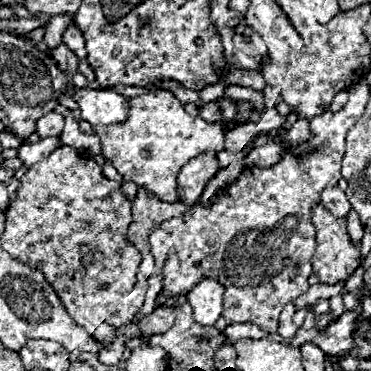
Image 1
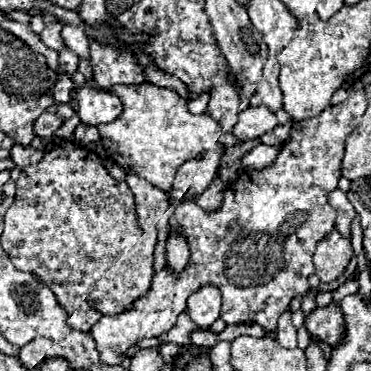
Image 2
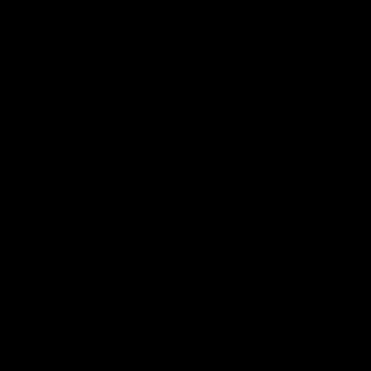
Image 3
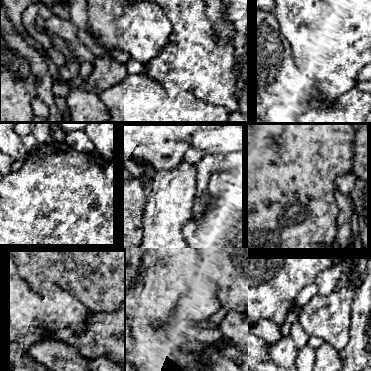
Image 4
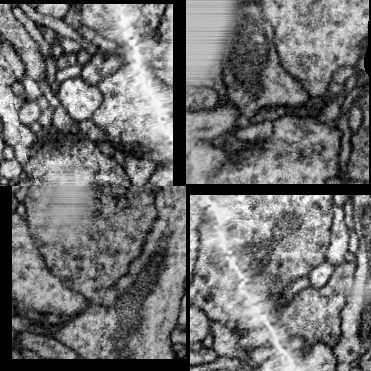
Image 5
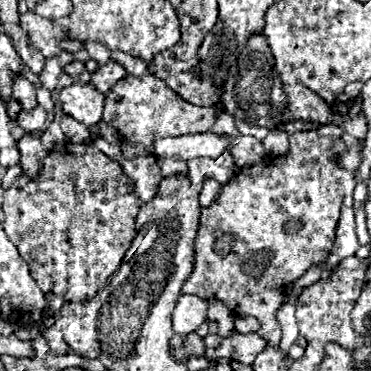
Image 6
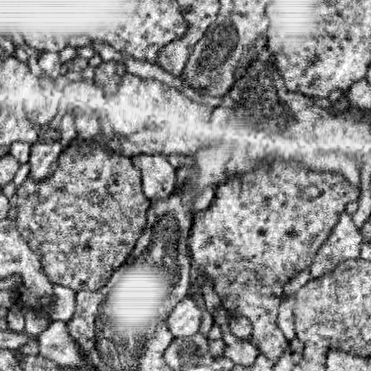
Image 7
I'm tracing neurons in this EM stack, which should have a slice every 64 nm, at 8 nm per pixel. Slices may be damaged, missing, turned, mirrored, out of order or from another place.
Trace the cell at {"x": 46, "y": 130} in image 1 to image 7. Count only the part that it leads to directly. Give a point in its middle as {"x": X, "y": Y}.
{"x": 43, "y": 113}

